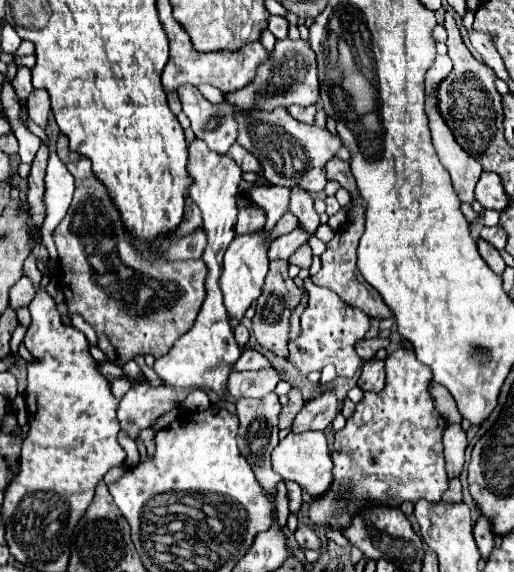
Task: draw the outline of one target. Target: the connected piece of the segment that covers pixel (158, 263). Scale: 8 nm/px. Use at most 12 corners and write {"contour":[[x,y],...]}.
{"contour":[[87,158],[53,230],[69,312],[115,364],[167,354],[203,260],[133,248]]}

